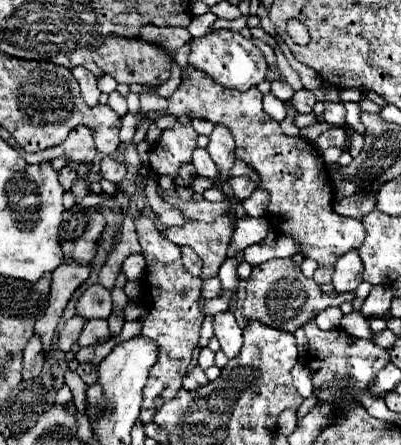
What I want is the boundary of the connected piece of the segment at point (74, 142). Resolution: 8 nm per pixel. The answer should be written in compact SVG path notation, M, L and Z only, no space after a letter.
M75 126L61 146L53 146L49 150L43 150L43 152L37 152L37 154L23 154L21 152L21 156L27 162L35 162L35 164L37 162L49 162L49 160L53 160L53 158L57 158L61 154L71 156L71 160L75 164L83 164L87 160L93 160L97 154L97 150L91 128L87 128L87 126Z

